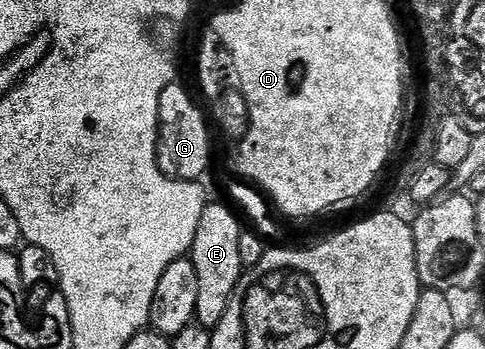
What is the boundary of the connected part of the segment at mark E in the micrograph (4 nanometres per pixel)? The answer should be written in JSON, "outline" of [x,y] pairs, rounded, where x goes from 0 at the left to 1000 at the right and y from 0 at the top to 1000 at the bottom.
{"outline":[[[429,579],[414,610],[414,633],[406,645],[406,679],[398,679],[398,702],[390,722],[398,771],[406,777],[402,911],[414,937],[439,943],[472,885],[472,862],[505,774],[497,759],[495,670],[497,648],[493,650],[491,622],[464,585]]]}

